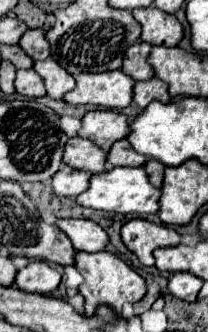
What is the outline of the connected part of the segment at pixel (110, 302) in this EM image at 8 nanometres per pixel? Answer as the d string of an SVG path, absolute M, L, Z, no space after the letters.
M78 251L74 267L84 277L78 291L84 295L84 307L86 307L86 313L90 313L90 315L96 311L98 305L108 305L116 313L120 313L124 303L136 303L146 293L144 279L136 271L132 271L122 259L118 259L114 253L106 253L106 251L100 251L100 253L86 253L84 251L82 253L82 251Z

